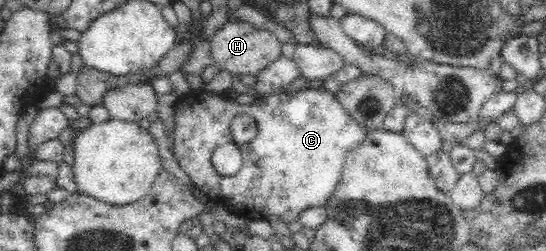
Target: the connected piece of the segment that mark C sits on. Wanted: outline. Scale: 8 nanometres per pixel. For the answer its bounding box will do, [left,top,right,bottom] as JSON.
[172,88,368,229]

